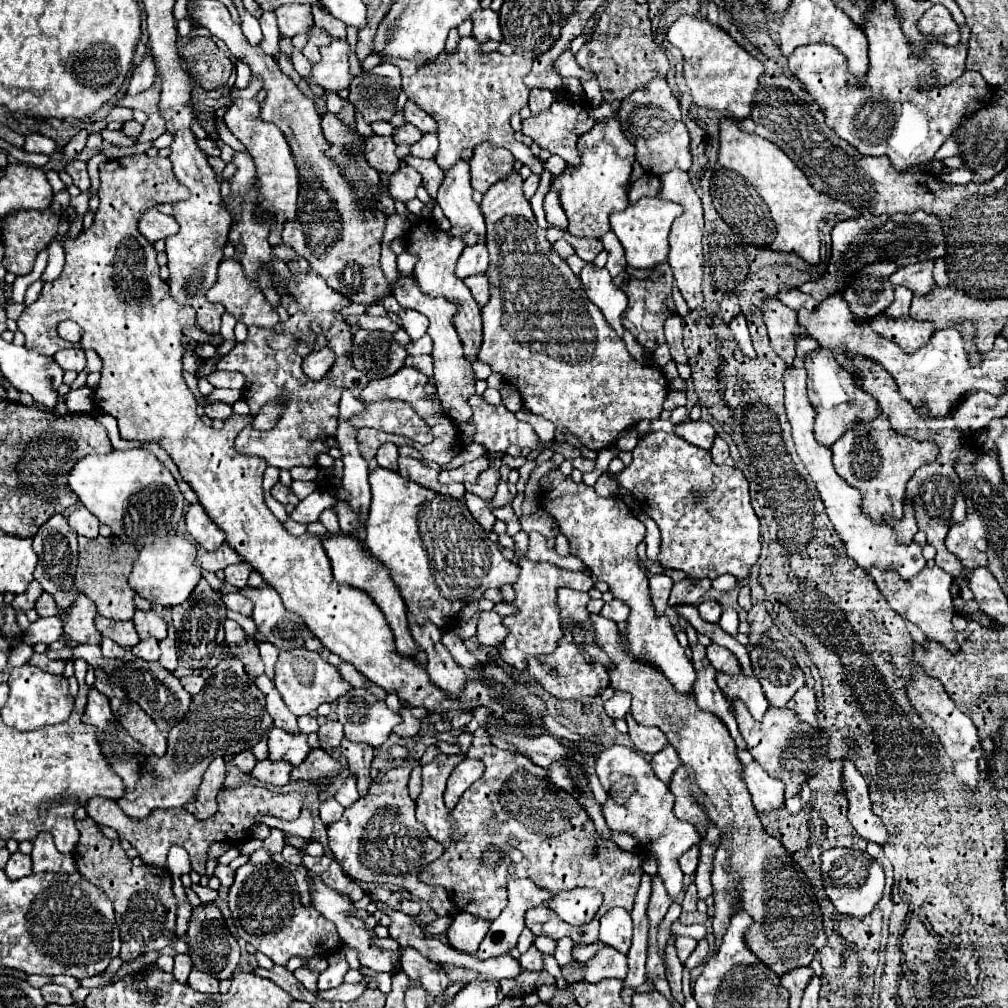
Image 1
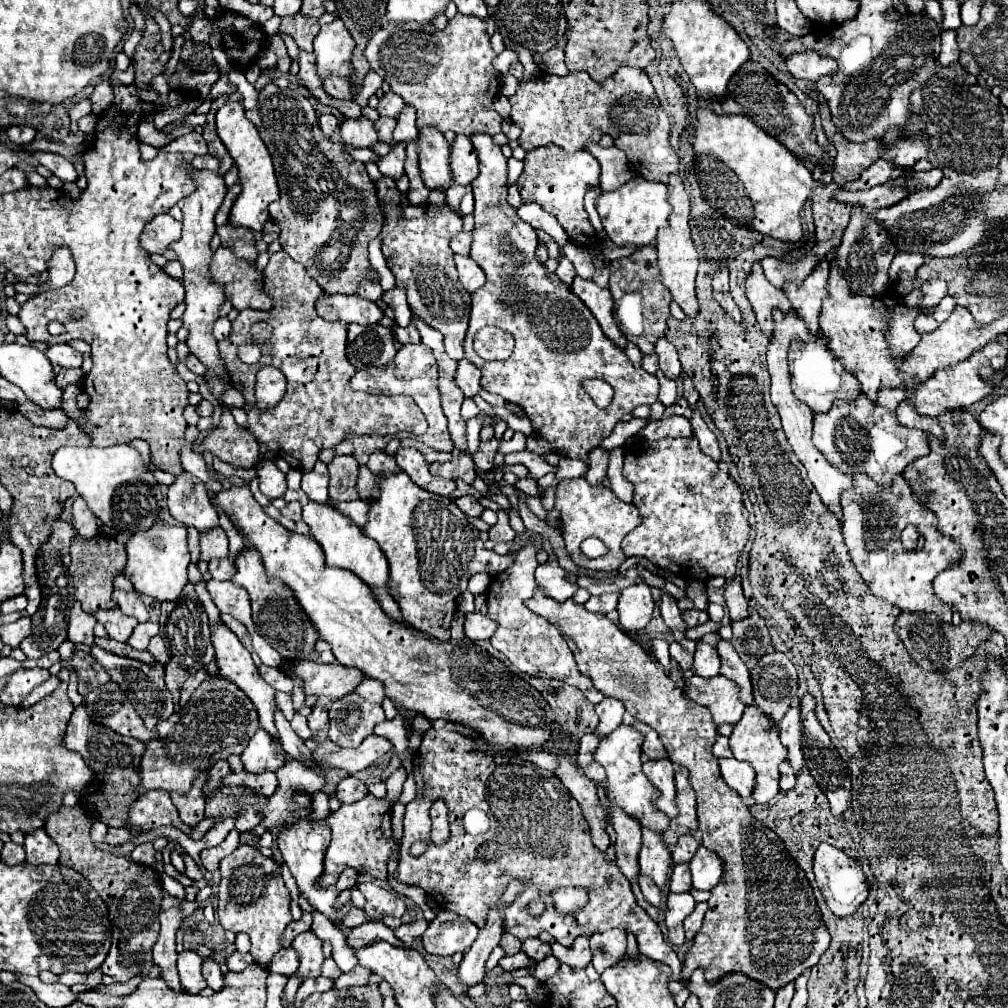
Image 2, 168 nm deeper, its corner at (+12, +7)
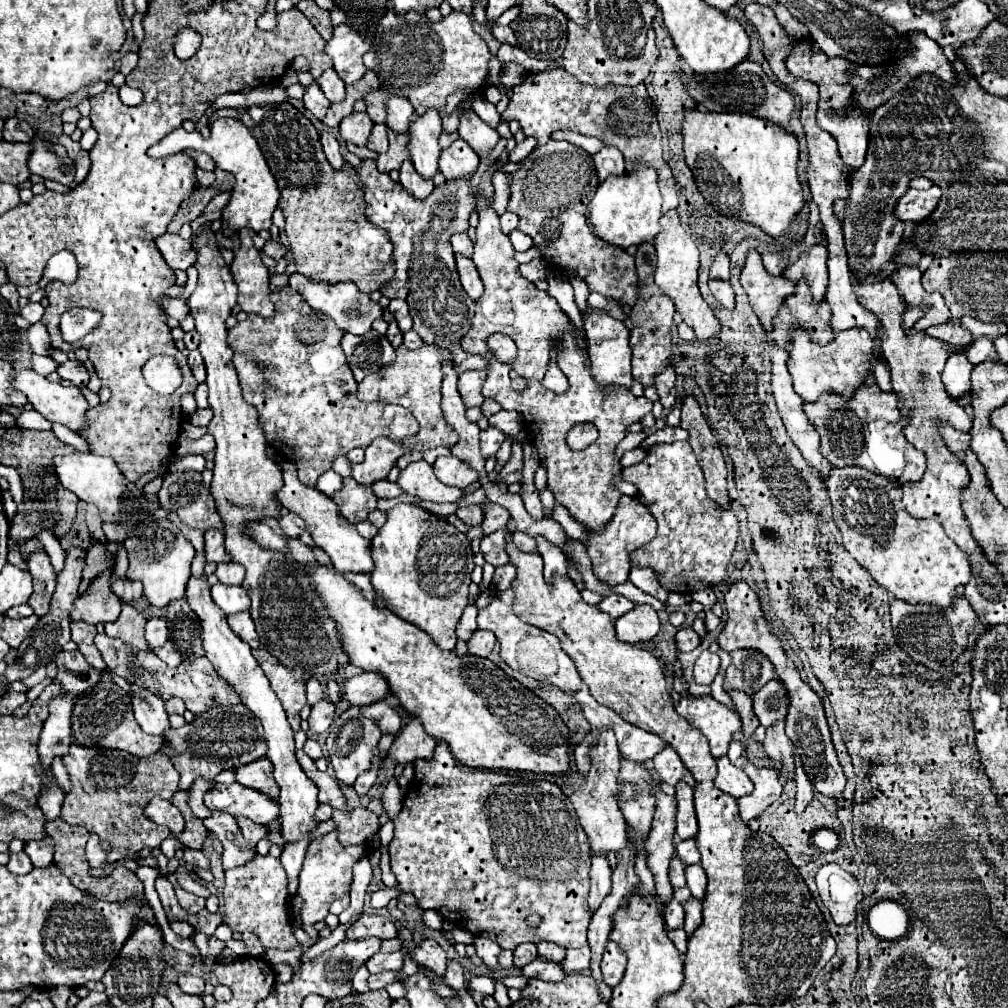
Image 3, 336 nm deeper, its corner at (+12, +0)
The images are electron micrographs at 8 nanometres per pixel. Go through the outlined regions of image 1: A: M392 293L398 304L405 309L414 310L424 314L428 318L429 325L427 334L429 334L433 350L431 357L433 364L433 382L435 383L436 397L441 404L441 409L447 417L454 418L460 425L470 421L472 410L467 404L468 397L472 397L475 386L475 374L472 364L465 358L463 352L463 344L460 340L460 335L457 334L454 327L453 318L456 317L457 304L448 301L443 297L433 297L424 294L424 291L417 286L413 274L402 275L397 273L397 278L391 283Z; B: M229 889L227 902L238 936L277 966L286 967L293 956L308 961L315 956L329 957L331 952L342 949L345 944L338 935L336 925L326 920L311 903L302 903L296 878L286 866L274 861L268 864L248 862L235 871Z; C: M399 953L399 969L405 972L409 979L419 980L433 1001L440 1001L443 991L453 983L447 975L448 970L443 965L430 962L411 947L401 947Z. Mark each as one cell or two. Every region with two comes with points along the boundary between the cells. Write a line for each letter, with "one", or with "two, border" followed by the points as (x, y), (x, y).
A: one
B: one
C: one

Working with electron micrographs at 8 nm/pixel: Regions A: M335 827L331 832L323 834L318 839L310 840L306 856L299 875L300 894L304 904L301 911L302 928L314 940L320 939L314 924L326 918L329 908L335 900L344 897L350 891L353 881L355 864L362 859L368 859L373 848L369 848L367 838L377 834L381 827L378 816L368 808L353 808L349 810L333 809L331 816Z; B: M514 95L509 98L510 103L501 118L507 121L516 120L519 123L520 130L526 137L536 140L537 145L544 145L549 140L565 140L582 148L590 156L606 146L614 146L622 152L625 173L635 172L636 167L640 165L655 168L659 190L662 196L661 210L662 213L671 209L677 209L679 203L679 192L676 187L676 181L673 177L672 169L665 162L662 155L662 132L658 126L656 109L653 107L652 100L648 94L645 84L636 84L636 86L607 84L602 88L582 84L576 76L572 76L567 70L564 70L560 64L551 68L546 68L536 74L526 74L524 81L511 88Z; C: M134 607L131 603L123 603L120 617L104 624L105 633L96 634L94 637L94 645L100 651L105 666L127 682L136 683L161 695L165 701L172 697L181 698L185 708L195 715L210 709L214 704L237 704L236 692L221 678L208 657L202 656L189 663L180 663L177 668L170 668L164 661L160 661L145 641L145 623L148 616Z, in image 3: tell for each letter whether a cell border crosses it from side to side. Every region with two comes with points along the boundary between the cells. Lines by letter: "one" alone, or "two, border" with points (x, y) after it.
A: two, border (334, 827), (338, 834), (338, 839), (344, 844), (355, 844), (365, 841)
B: two, border (552, 138), (558, 130), (568, 130), (595, 136), (605, 144)
C: two, border (104, 633), (118, 638), (132, 648), (148, 649)

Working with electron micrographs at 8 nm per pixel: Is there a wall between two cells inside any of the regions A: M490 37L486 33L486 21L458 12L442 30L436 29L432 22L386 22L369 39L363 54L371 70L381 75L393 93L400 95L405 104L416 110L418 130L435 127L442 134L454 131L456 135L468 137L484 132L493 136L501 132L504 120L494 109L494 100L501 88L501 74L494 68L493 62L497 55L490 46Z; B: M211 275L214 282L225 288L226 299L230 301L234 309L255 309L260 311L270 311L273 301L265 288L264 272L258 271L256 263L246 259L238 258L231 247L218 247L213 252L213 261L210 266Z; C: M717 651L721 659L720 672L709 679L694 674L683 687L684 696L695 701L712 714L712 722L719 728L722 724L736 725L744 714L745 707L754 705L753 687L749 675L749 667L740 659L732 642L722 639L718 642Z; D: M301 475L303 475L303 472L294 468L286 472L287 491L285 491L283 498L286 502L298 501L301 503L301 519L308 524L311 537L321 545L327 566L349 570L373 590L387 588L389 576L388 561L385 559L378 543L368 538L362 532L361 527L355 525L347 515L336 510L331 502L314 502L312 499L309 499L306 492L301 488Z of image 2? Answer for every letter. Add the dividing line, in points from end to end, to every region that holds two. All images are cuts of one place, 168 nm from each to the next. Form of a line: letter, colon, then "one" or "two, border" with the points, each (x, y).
A: one
B: one
C: two, border (718, 674), (723, 674), (736, 685), (738, 688), (738, 698), (745, 706)
D: one

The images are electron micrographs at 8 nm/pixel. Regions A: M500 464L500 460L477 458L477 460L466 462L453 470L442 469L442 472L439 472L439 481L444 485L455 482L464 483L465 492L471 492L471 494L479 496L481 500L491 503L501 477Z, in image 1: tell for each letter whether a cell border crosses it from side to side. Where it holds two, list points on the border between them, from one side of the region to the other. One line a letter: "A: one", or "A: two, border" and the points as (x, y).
A: two, border (492, 460), (474, 482), (464, 483)

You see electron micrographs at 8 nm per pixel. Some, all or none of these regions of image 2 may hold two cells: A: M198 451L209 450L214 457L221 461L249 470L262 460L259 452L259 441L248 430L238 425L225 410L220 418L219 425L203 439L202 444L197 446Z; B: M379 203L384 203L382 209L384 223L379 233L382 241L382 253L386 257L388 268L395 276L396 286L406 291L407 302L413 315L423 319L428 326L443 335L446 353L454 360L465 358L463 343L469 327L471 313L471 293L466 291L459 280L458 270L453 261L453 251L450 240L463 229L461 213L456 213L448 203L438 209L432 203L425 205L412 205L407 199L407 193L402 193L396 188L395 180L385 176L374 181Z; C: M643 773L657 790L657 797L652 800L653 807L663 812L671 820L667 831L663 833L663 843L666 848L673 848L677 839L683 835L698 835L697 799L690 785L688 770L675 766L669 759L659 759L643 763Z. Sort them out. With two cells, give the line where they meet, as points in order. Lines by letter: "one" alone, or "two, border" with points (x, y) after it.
A: one
B: one
C: two, border (675, 766), (674, 801), (677, 811), (676, 815), (670, 819)

